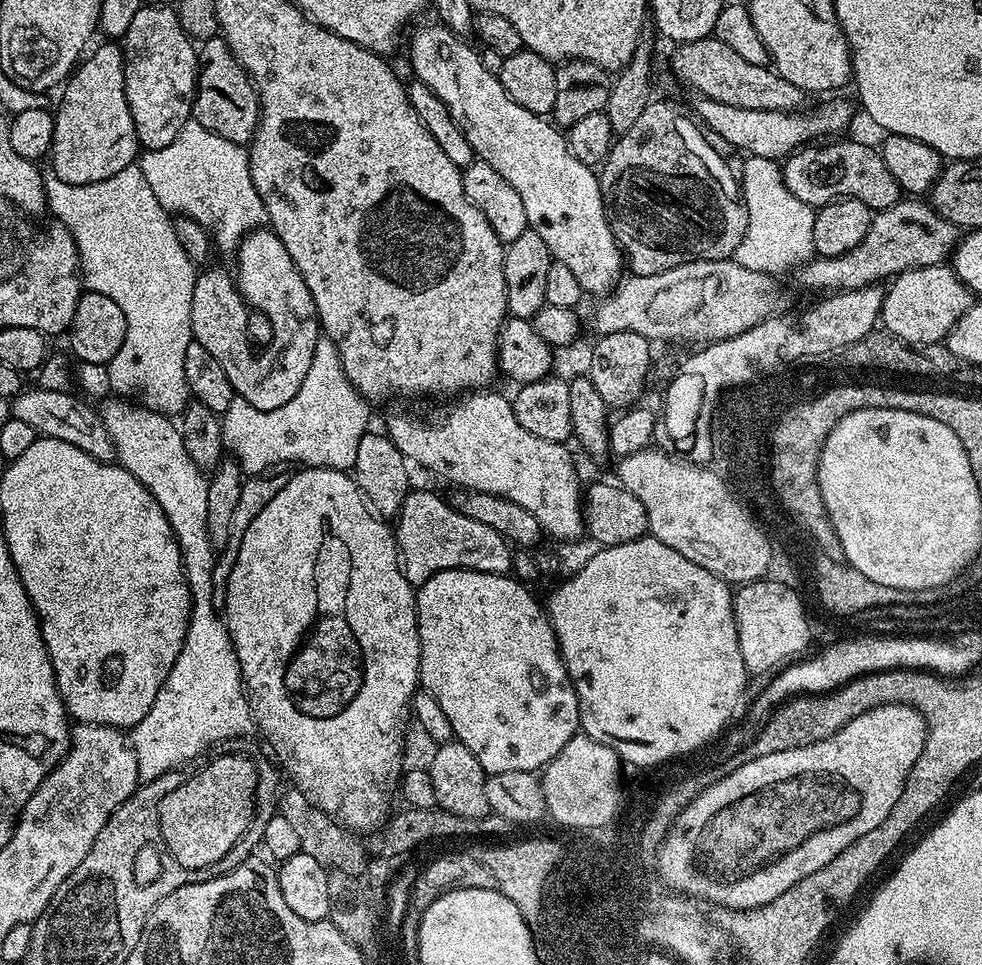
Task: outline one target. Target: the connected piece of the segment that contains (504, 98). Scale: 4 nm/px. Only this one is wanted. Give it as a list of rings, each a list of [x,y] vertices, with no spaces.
[[[439,22],[431,23],[411,29],[412,41],[408,44],[408,60],[412,63],[413,72],[411,75],[430,86],[430,90],[434,90],[446,110],[450,110],[456,125],[462,130],[462,134],[466,134],[466,142],[470,142],[473,153],[494,166],[494,170],[498,170],[498,174],[502,174],[502,178],[506,178],[506,182],[510,182],[510,186],[518,190],[518,198],[522,198],[522,206],[526,206],[528,227],[544,239],[553,260],[562,262],[562,266],[567,266],[572,271],[584,293],[592,295],[593,292],[596,298],[607,296],[621,283],[620,271],[625,271],[626,257],[620,251],[608,225],[597,173],[572,153],[565,133],[555,123],[518,106],[518,102],[514,102],[514,98],[506,94],[499,75],[482,66],[480,52],[472,49],[467,39],[454,35]]]

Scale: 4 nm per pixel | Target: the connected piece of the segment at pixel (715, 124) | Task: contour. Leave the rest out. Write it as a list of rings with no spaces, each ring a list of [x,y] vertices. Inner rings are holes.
[[[703,98],[697,99],[695,115],[704,127],[710,129],[718,138],[722,138],[733,149],[741,148],[748,156],[761,156],[777,162],[792,155],[797,148],[815,141],[817,138],[828,138],[840,134],[852,120],[852,108],[844,100],[824,98],[817,108],[809,112],[805,110],[742,110],[734,106],[726,106],[722,102],[714,102]]]

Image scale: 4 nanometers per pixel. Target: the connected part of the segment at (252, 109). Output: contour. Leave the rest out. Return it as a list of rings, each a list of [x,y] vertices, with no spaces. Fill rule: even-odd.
[[[216,35],[203,41],[198,48],[198,75],[196,78],[196,99],[192,101],[191,119],[196,120],[206,130],[226,138],[241,146],[252,143],[256,132],[256,121],[260,115],[260,97],[234,54],[228,49],[224,37]]]

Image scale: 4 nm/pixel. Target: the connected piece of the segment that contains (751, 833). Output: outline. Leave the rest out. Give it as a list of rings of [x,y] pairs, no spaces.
[[[882,704],[865,713],[858,714],[850,722],[846,722],[837,733],[828,738],[814,742],[812,745],[798,746],[797,749],[781,750],[778,753],[766,754],[765,756],[754,756],[743,762],[737,763],[736,769],[729,776],[724,776],[721,780],[709,783],[699,794],[688,803],[685,808],[680,809],[677,821],[673,824],[673,829],[669,834],[672,840],[667,839],[665,843],[665,852],[662,858],[662,867],[667,880],[673,880],[680,883],[680,888],[689,888],[694,890],[696,896],[709,896],[712,898],[717,891],[714,884],[716,878],[721,876],[726,883],[732,884],[736,880],[736,886],[732,890],[725,889],[723,895],[726,898],[726,908],[728,910],[739,910],[756,908],[765,901],[778,898],[780,892],[784,892],[792,884],[801,882],[808,874],[820,870],[826,866],[832,858],[845,850],[852,842],[857,842],[858,838],[874,830],[886,820],[886,816],[894,808],[895,802],[906,786],[907,776],[911,774],[912,767],[918,762],[919,756],[923,752],[924,740],[927,738],[927,722],[923,714],[911,704]]]

